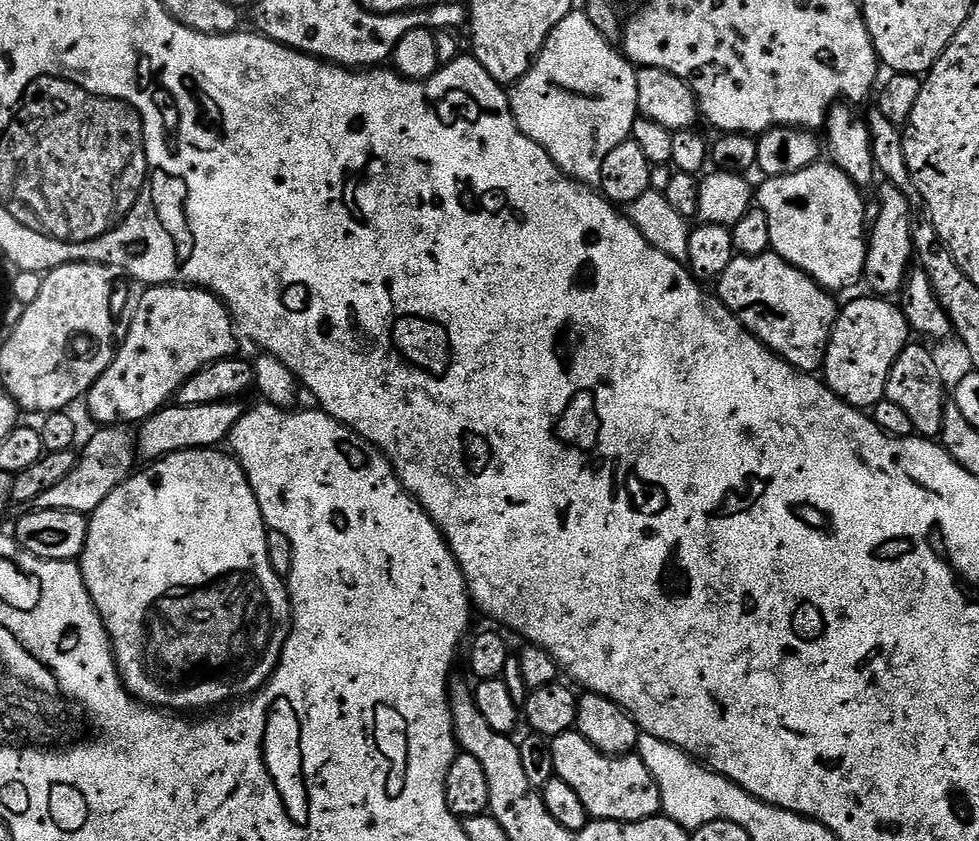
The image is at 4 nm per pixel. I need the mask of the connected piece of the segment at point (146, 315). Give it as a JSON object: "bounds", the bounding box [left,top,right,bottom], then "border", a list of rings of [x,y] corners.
{"bounds":[86,284,235,426],"border":[[[179,284],[148,286],[141,292],[124,341],[122,336],[110,366],[86,397],[88,412],[100,426],[132,426],[135,420],[147,420],[165,407],[191,376],[235,353],[234,321],[214,293]]]}

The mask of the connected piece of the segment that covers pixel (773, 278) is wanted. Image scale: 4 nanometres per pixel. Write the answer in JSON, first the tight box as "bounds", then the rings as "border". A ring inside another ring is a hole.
{"bounds":[718,250,838,374],"border":[[[771,250],[763,252],[761,256],[733,256],[730,266],[726,266],[726,270],[720,275],[718,287],[718,299],[738,318],[740,325],[757,336],[775,356],[783,358],[798,372],[816,374],[823,369],[824,355],[828,352],[828,343],[838,315],[837,297],[828,289]]]}

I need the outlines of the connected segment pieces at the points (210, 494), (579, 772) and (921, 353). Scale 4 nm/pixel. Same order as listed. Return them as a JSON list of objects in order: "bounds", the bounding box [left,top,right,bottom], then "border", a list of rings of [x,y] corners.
[{"bounds":[78,448,292,714],"border":[[[201,448],[195,452],[172,452],[169,456],[165,456],[155,462],[149,463],[149,468],[137,471],[128,477],[127,480],[121,482],[118,487],[106,498],[106,502],[102,502],[102,506],[98,506],[98,510],[94,510],[87,517],[88,521],[88,537],[84,543],[84,551],[78,557],[78,563],[82,570],[82,578],[86,584],[86,590],[90,594],[90,598],[94,602],[94,606],[100,612],[102,622],[108,631],[108,638],[112,641],[112,653],[116,655],[116,669],[120,671],[120,682],[124,689],[128,691],[128,695],[135,696],[141,705],[159,708],[161,710],[171,710],[176,714],[192,714],[195,708],[212,708],[208,710],[216,710],[219,704],[224,704],[227,700],[239,701],[241,698],[251,697],[260,691],[268,679],[272,677],[276,670],[276,663],[280,661],[280,655],[284,649],[284,643],[288,637],[288,629],[292,622],[292,602],[288,599],[288,589],[285,581],[278,574],[274,574],[274,566],[270,566],[270,558],[268,557],[268,534],[269,529],[264,522],[264,515],[258,506],[258,498],[254,494],[254,490],[250,486],[250,482],[246,478],[246,474],[242,470],[242,466],[227,451],[213,450],[210,448]]]},{"bounds":[550,730,661,824],"border":[[[575,730],[551,737],[550,743],[555,779],[566,782],[566,786],[576,791],[592,820],[620,820],[632,824],[635,820],[649,820],[651,816],[661,815],[658,786],[639,756],[605,756]]]},{"bounds":[884,342,944,438],"border":[[[910,342],[898,354],[894,366],[890,366],[890,374],[886,378],[884,399],[894,402],[910,417],[913,433],[921,438],[939,437],[944,421],[944,376],[940,373],[940,364],[932,357],[928,348],[916,342]]]}]

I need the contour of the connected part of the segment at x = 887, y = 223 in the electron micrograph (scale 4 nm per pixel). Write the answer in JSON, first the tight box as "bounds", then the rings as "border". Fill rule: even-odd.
{"bounds":[862,182,914,298],"border":[[[887,182],[881,183],[879,188],[880,209],[876,220],[870,224],[870,231],[866,236],[868,253],[864,259],[862,280],[865,285],[868,283],[867,291],[869,293],[880,298],[892,298],[904,288],[910,273],[908,263],[912,264],[914,260],[910,234],[913,212],[906,202],[906,194],[902,194],[902,190],[898,190],[893,184]]]}

